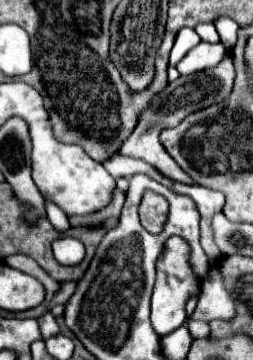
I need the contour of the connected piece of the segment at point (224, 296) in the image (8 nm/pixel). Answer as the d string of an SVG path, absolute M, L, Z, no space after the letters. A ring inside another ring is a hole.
M211 266L207 276L203 278L195 314L189 320L205 320L205 322L227 320L229 322L235 318L235 314L237 314L235 302L223 284L221 272L217 266Z

